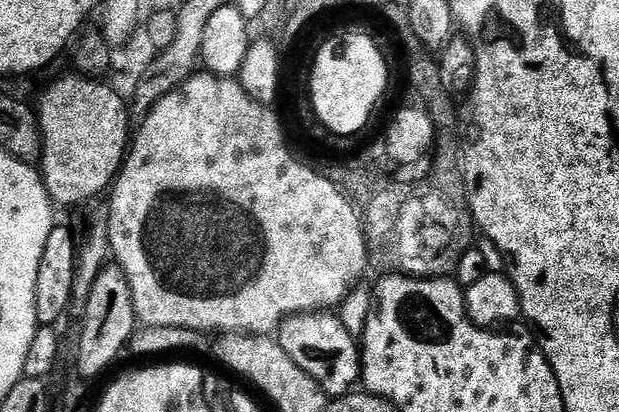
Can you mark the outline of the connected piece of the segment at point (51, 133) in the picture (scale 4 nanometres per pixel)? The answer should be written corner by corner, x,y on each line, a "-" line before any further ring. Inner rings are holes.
91,76
60,77
44,89
38,104
38,168
57,206
84,205
116,180
130,148
129,106
108,83

